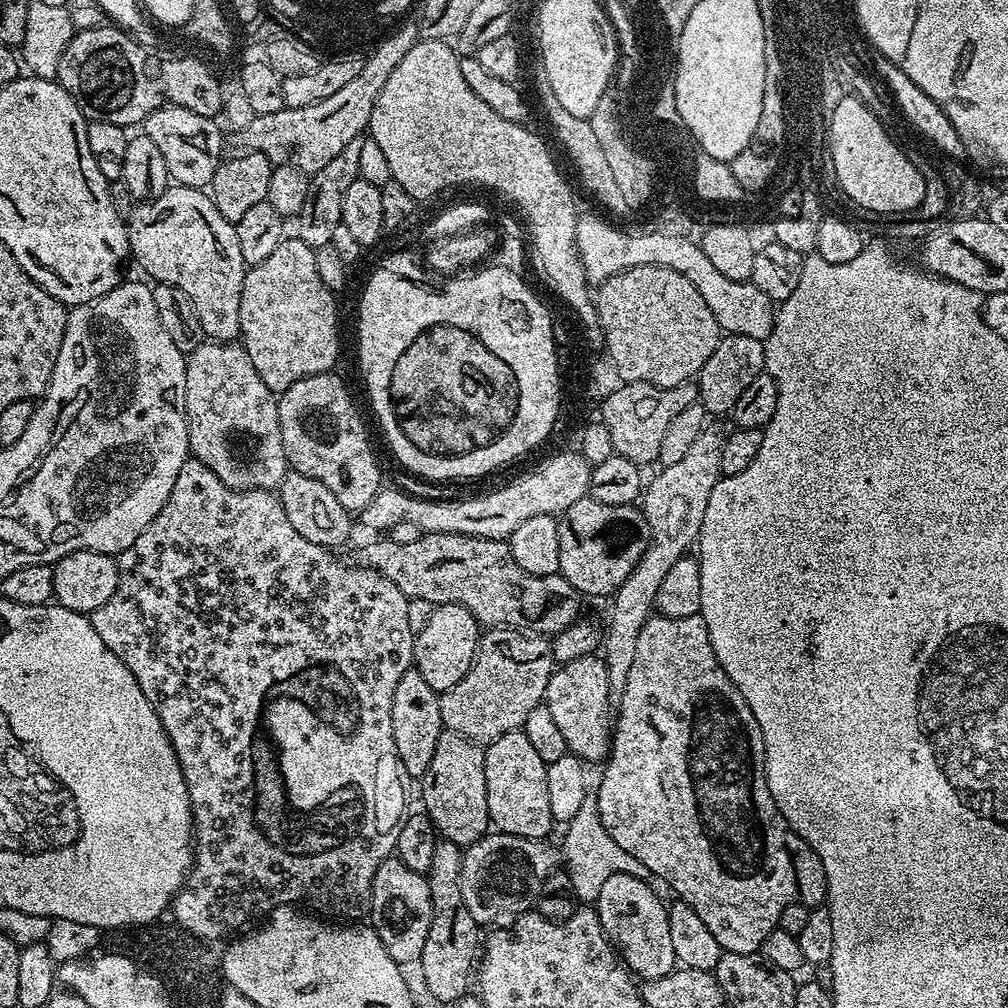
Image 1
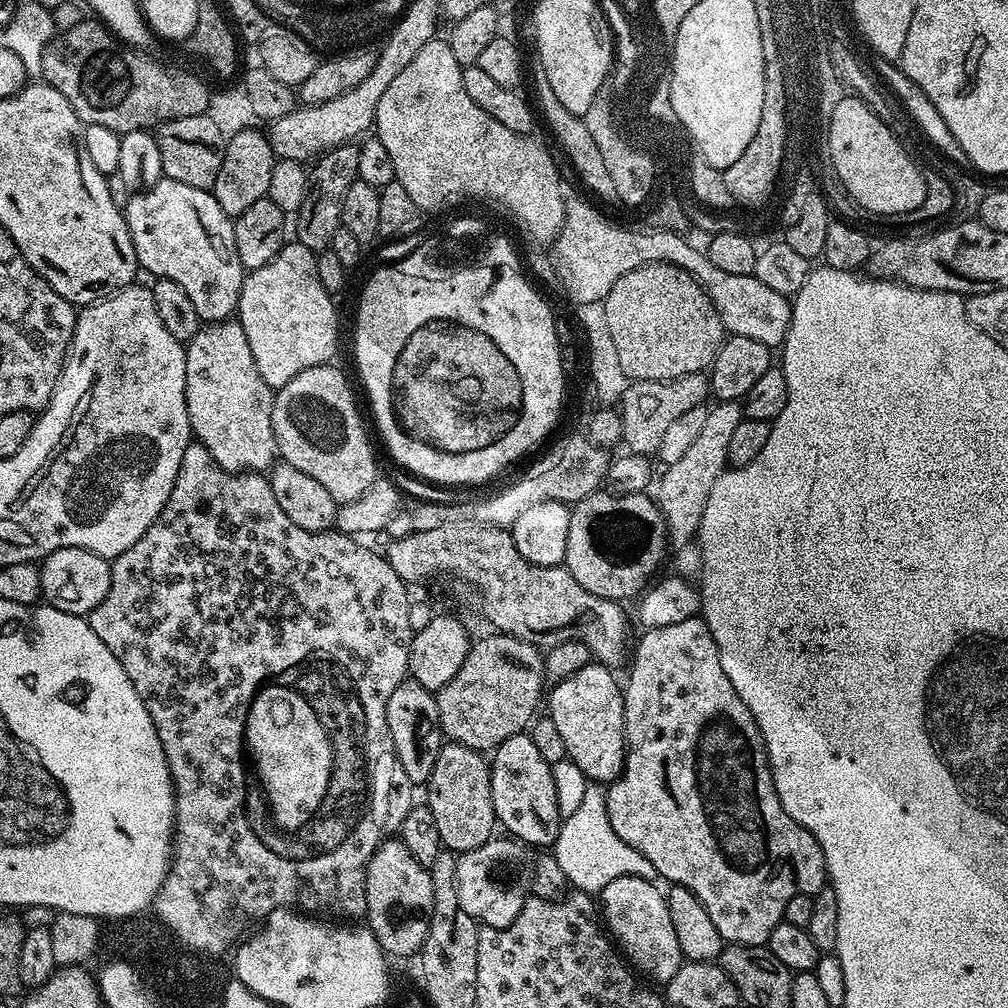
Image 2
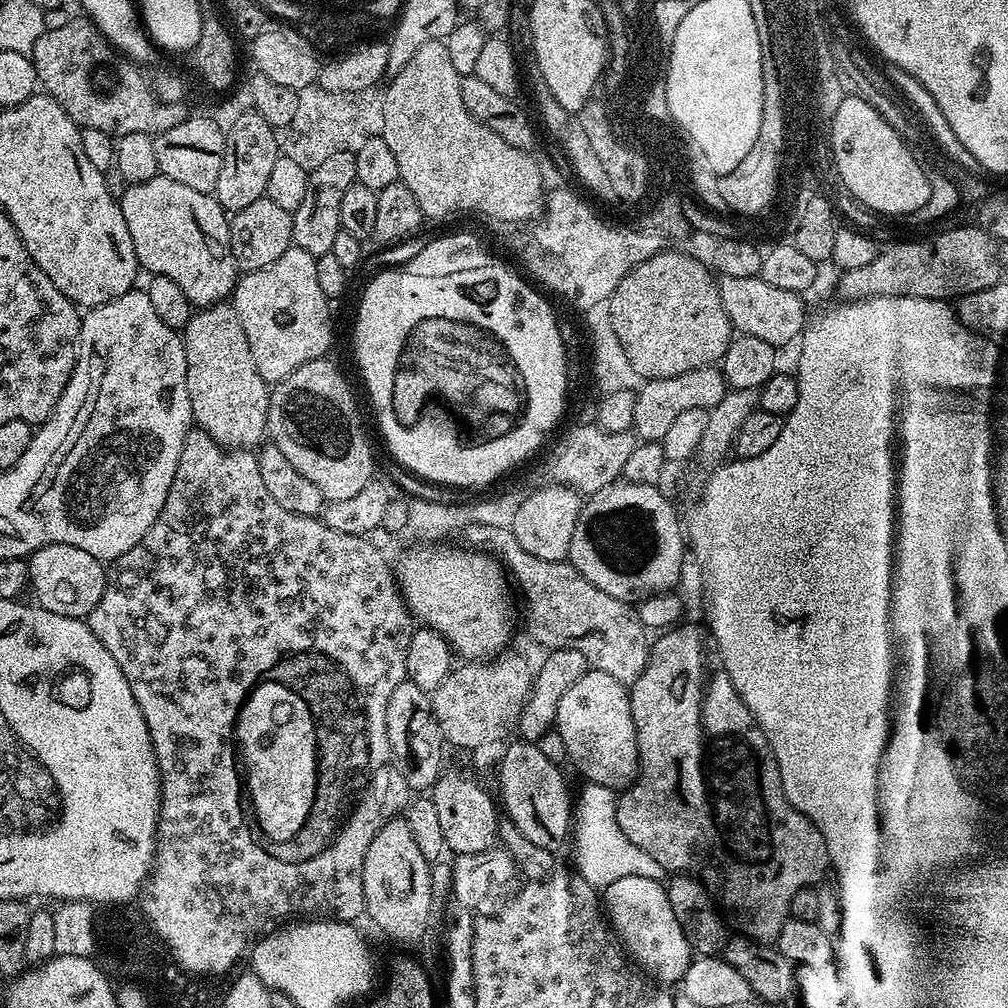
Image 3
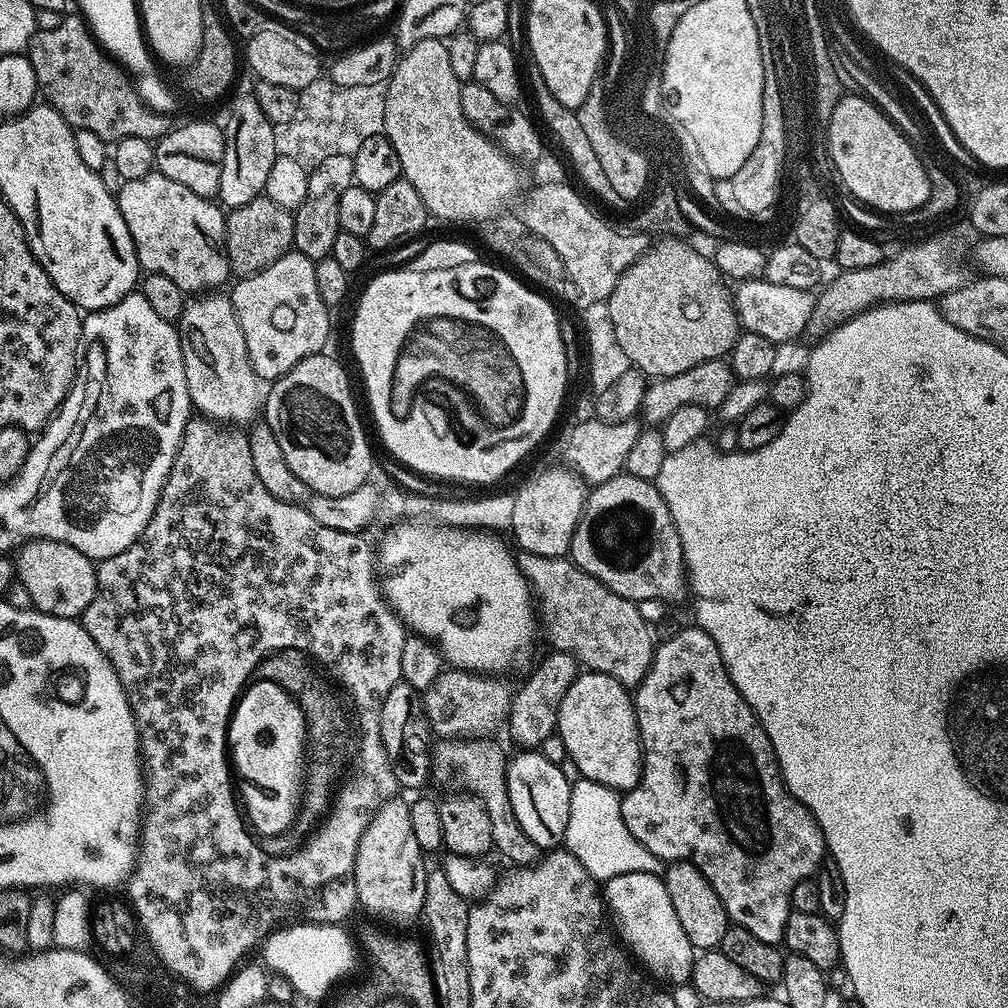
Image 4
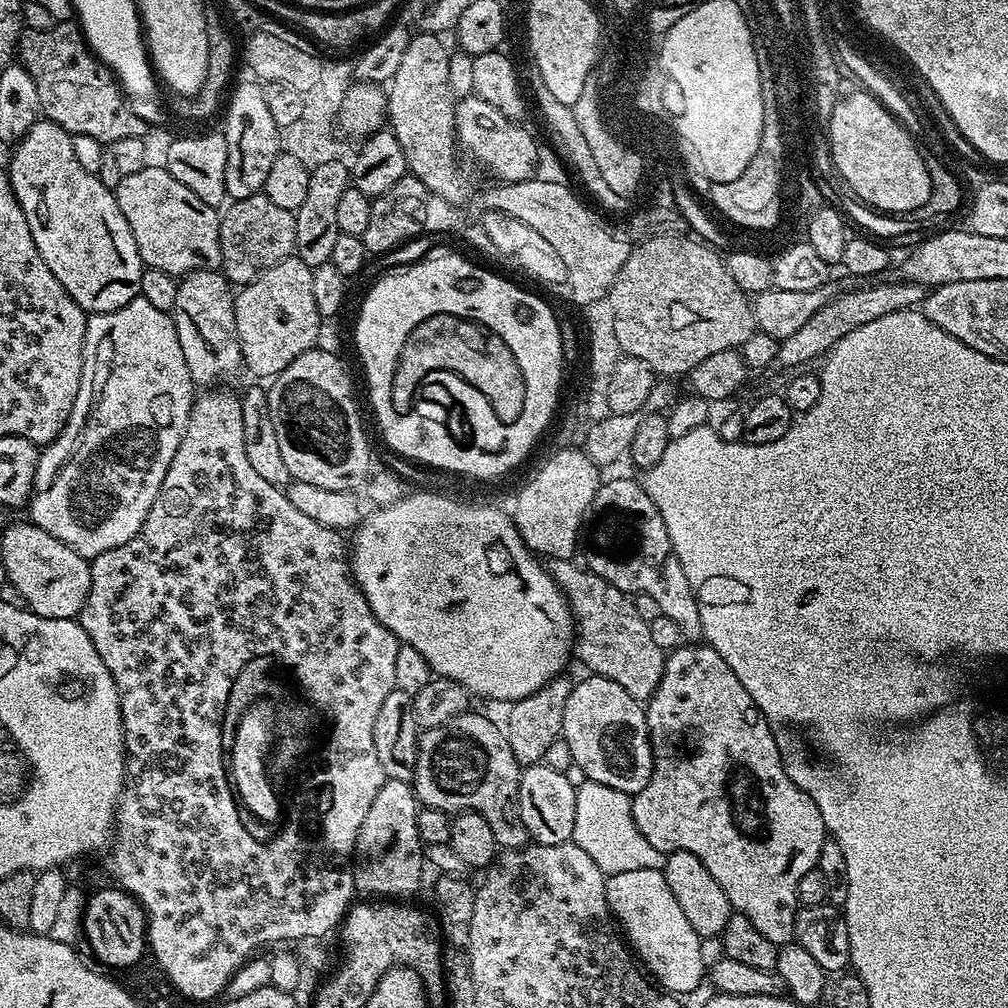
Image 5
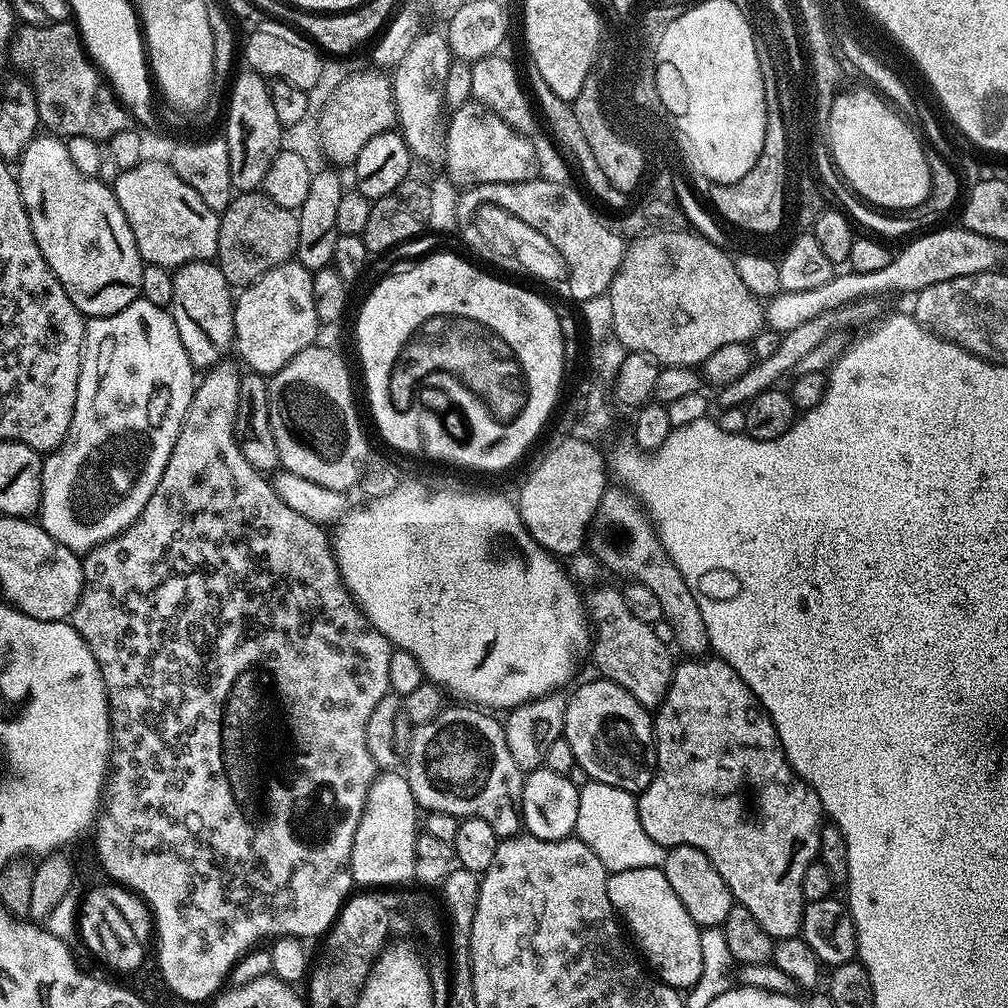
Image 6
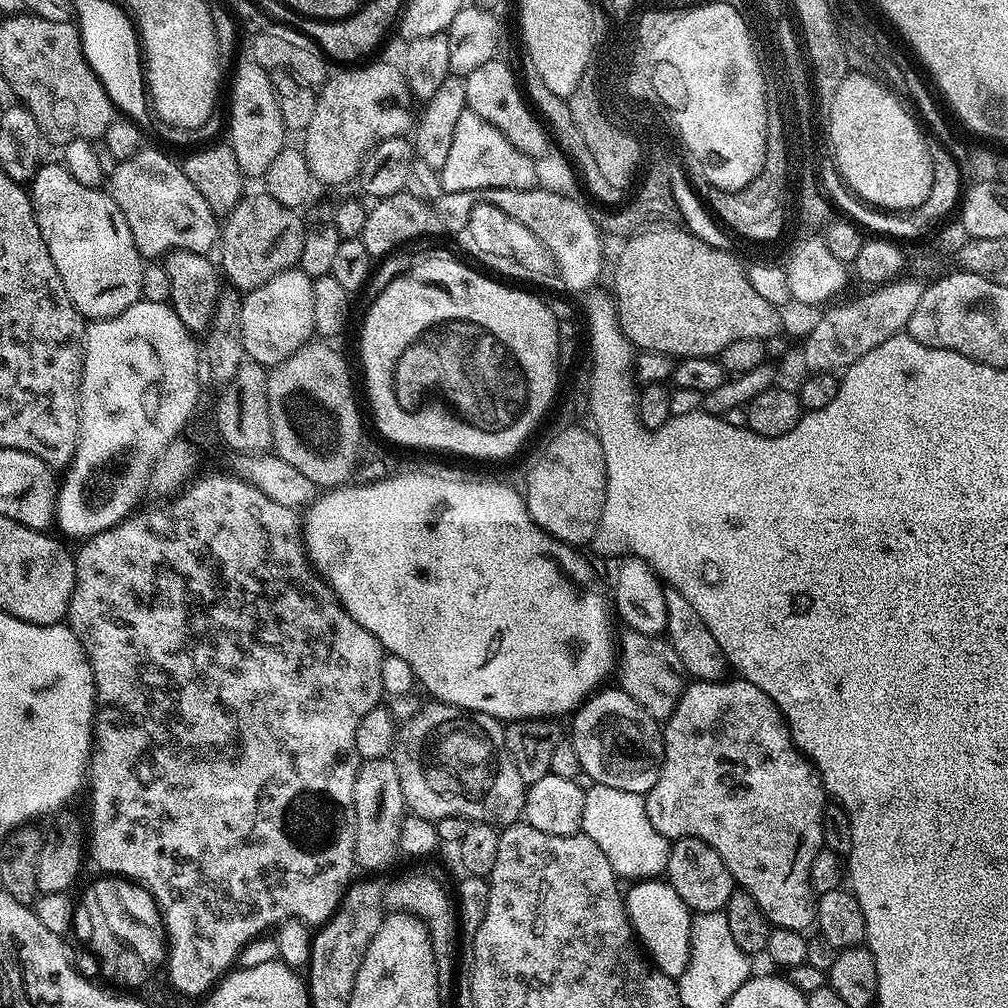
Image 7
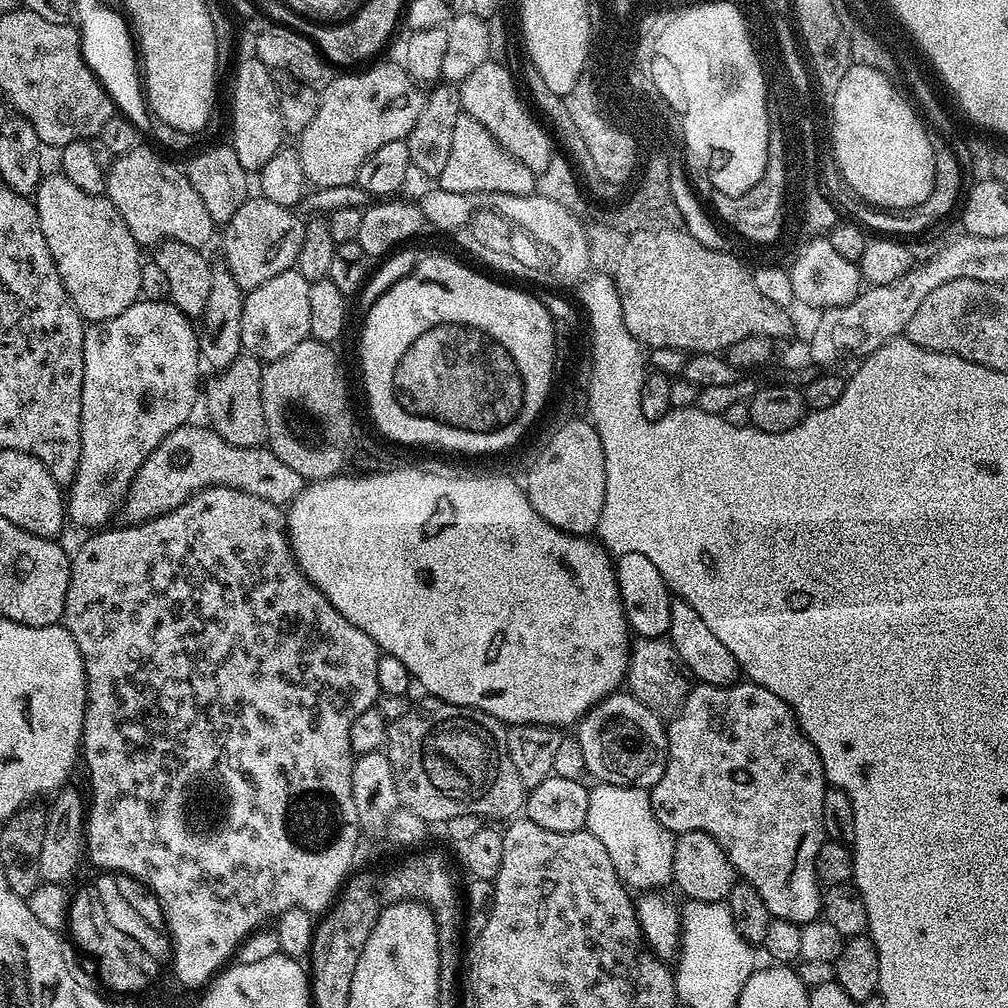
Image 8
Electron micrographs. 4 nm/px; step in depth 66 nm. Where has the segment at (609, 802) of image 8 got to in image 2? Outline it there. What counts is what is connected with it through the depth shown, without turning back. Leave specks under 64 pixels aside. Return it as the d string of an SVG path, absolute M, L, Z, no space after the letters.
M592 782L580 796L576 809L563 817L560 833L554 845L554 855L558 858L558 866L562 866L562 874L566 874L569 885L577 892L598 894L614 878L633 876L653 882L660 880L658 870L650 866L647 858L642 858L634 846L626 846L618 834L614 834L614 826L610 826L610 818L606 810L606 792L601 785Z

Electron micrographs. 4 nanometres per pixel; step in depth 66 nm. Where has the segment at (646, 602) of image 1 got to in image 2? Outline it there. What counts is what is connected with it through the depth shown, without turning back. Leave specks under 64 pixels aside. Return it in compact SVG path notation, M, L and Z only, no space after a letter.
M721 400L713 405L708 408L706 422L696 441L686 449L682 458L678 458L678 462L663 469L664 477L661 480L659 477L654 488L654 499L664 516L668 543L673 549L684 548L691 540L693 543L697 539L710 490L714 490L714 482L729 467L730 437L742 419L742 408L734 400Z

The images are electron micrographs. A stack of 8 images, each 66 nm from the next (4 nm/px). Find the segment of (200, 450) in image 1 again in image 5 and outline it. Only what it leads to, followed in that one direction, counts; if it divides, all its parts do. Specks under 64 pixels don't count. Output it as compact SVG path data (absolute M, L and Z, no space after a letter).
M200 268L178 283L178 298L170 313L193 385L216 386L219 380L241 371L240 339L236 333L234 288L222 271Z

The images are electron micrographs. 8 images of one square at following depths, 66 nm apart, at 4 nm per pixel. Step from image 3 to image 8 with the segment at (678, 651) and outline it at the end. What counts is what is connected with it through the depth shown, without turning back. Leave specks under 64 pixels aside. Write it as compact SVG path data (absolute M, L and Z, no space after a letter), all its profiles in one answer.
M737 682L729 684L727 688L697 683L695 686L689 687L688 696L684 699L684 705L681 706L679 712L667 721L666 731L668 733L666 770L662 774L662 778L658 778L656 785L650 789L652 809L661 826L673 834L681 832L710 834L710 838L714 838L718 842L718 846L722 846L726 858L736 870L737 877L743 883L754 886L754 890L758 890L762 902L766 902L766 910L775 919L801 926L817 919L822 912L822 885L816 879L816 859L818 850L826 839L822 826L822 802L826 781L822 762L810 741L804 737L804 731L801 730L800 724L796 721L796 715L788 704L782 702L782 698L778 698L778 694L770 694L770 690L751 682Z

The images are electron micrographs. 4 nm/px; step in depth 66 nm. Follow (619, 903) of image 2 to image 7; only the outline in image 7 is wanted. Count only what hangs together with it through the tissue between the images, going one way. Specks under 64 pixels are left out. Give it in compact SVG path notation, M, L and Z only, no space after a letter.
M640 878L624 896L624 909L632 924L635 939L642 945L656 969L662 974L679 978L691 961L691 934L693 913L674 894L674 890L664 878Z

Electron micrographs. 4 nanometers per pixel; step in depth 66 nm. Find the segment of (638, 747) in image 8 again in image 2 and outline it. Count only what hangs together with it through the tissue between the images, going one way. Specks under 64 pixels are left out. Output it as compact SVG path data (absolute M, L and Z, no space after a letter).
M593 662L582 666L582 670L578 670L574 674L570 674L565 680L555 681L551 685L552 693L550 691L546 696L546 704L548 700L548 712L546 712L547 719L554 722L555 728L559 731L560 737L562 737L562 743L566 746L566 757L569 761L572 760L572 764L581 772L584 776L589 776L587 779L589 781L595 782L601 786L607 786L620 777L620 772L624 768L624 753L626 751L624 747L624 694L622 691L621 681L616 681L614 677L613 669L604 667L603 664L599 662Z

